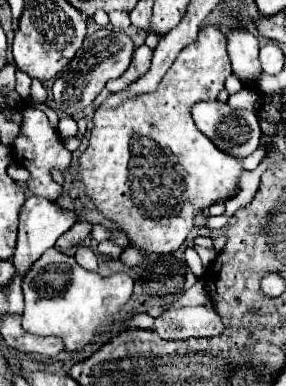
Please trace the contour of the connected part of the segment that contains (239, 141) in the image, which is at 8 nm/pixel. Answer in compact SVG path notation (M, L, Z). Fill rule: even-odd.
M197 102L191 108L191 116L193 116L197 128L207 138L211 138L213 144L223 152L229 152L233 156L243 158L243 156L249 156L259 146L259 138L261 138L259 120L249 110L233 110L233 108L229 108L227 104L221 104L221 102Z

